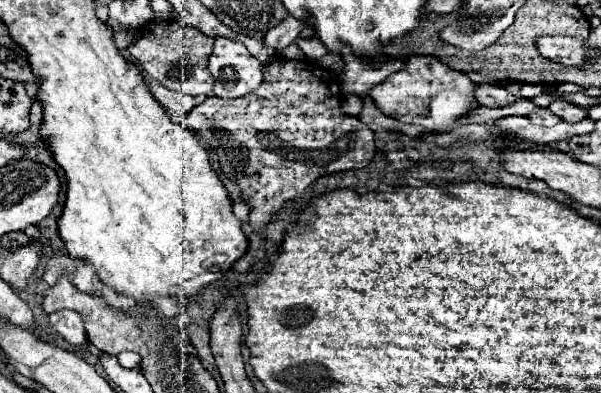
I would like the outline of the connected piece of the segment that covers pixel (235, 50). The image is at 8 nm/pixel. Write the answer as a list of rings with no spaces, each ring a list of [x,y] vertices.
[[[215,37],[215,47],[209,57],[209,71],[215,77],[213,93],[217,97],[235,99],[235,97],[243,97],[243,95],[255,91],[255,87],[263,81],[261,69],[263,69],[263,63],[259,59],[255,59],[241,41],[227,39],[227,37]]]

